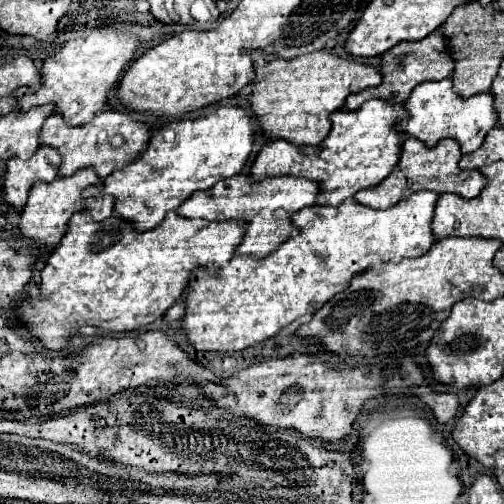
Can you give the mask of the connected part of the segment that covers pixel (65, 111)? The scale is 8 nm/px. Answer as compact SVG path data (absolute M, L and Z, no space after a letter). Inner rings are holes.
M102 30L92 32L90 36L68 40L62 50L58 50L54 56L44 60L44 66L40 70L42 84L38 92L30 92L28 88L18 88L18 110L28 112L28 108L54 104L54 110L64 116L66 124L70 126L82 126L88 120L92 120L98 112L104 110L106 96L112 88L116 88L124 66L134 58L138 48L138 40L122 30Z

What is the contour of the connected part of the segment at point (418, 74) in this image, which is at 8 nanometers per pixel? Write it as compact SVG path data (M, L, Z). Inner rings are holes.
M432 32L430 36L426 36L424 40L418 40L418 42L400 42L382 56L382 64L380 64L382 84L378 88L368 88L368 90L348 96L342 110L354 112L372 98L382 98L392 104L402 104L408 100L410 92L418 84L428 82L428 80L444 80L452 74L452 70L454 70L454 60L446 54L446 40L444 40L444 36L440 36L440 32Z

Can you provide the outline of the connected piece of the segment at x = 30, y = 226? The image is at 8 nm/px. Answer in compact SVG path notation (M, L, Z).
M92 168L80 170L70 178L56 178L52 184L36 184L32 188L32 192L28 194L28 202L26 202L26 206L22 210L22 216L20 216L18 226L20 226L22 236L30 238L30 240L36 240L38 244L56 246L62 240L62 236L66 232L68 218L74 212L90 210L96 220L108 218L112 214L114 200L112 200L112 196L106 196L102 190L104 190L104 184L94 174Z

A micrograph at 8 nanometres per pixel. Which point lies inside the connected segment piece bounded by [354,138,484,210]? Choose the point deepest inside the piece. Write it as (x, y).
(422, 168)

